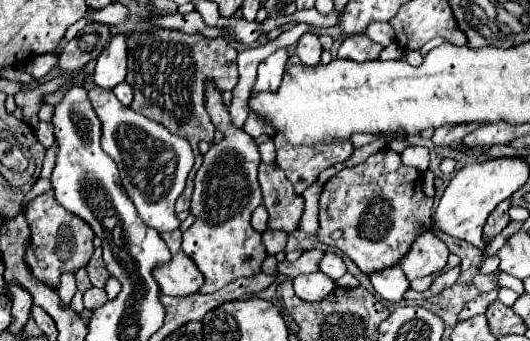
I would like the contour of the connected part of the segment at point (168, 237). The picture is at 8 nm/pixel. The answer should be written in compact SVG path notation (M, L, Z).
M179 229L177 231L171 231L171 233L159 233L159 235L167 243L167 247L169 247L171 253L177 253L179 251L179 247L181 247L181 231Z

